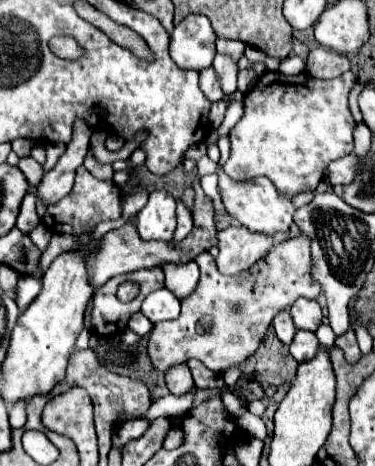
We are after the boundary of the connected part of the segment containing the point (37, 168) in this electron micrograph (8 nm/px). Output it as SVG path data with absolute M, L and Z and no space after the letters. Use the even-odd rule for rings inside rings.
M25 157L25 159L21 159L17 167L23 171L23 175L27 177L29 185L37 185L37 183L41 181L41 177L43 177L43 167L41 167L33 157Z

